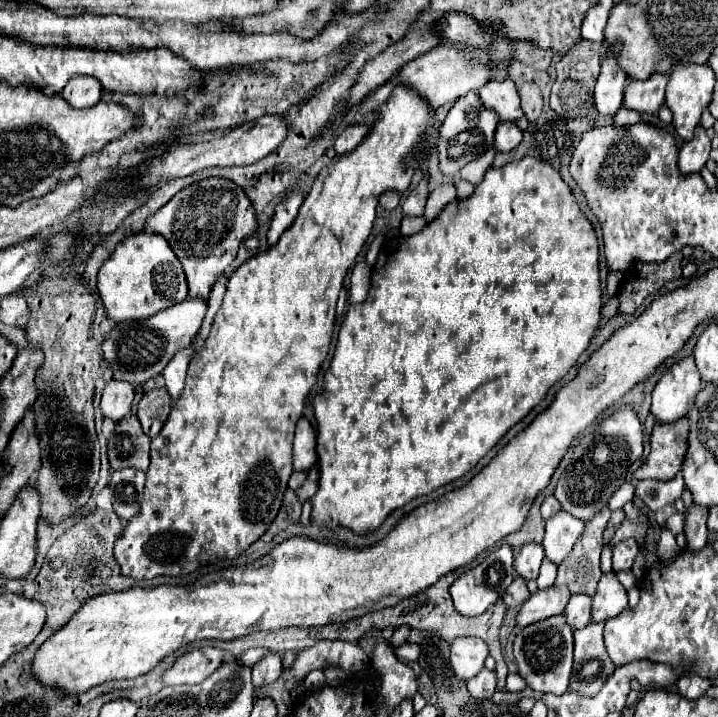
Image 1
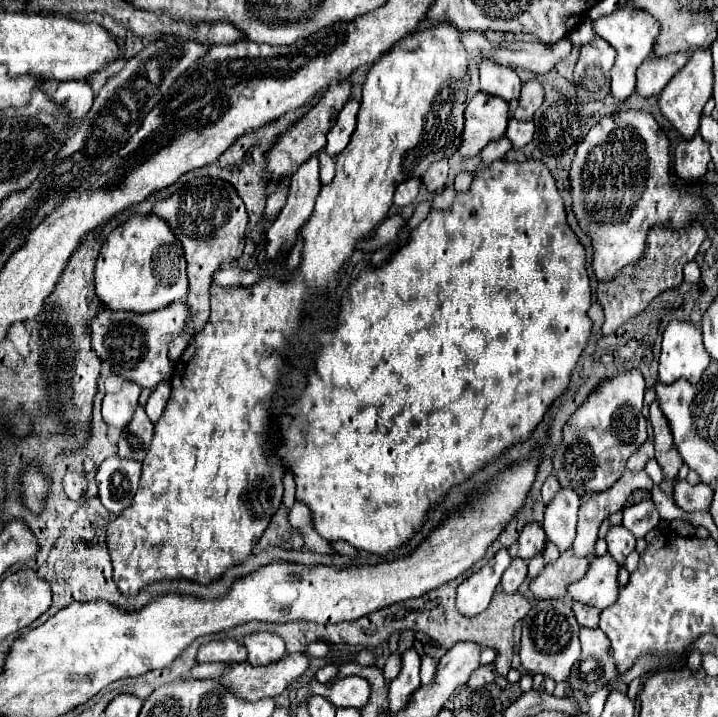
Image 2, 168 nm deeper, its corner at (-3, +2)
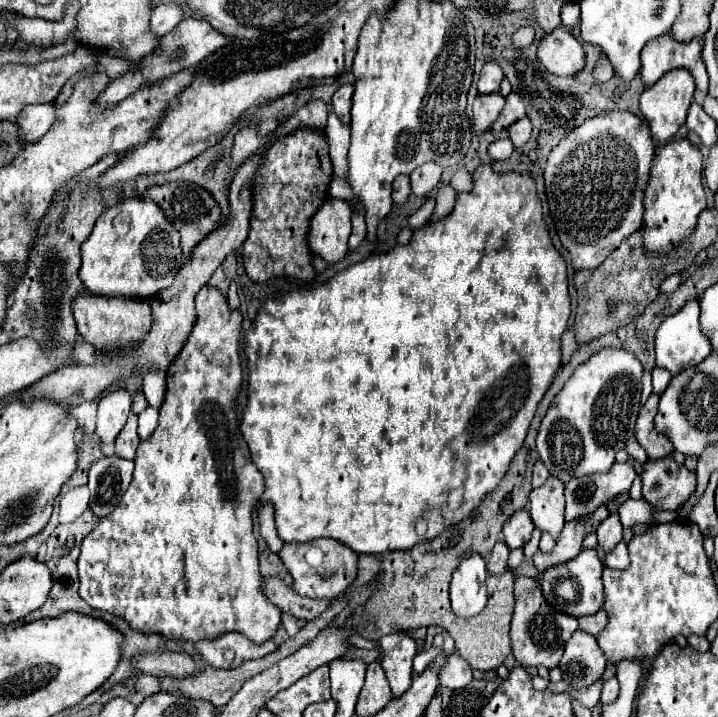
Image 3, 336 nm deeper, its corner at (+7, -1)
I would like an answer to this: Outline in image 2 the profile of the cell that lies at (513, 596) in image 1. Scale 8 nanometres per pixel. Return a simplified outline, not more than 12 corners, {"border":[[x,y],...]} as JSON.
{"border":[[515,556],[501,578],[505,592],[515,592],[527,578],[527,562]]}

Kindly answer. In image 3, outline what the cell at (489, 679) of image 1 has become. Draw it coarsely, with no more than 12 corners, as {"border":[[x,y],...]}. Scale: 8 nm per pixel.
{"border":[[451,655],[441,671],[441,687],[461,689],[473,669],[461,655]]}

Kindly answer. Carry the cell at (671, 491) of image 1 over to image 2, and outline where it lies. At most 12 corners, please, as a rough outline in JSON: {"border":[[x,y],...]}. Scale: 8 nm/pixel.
{"border":[[629,470],[603,492],[585,492],[579,506],[577,556],[595,558],[601,522],[637,488],[651,490],[645,470]]}

